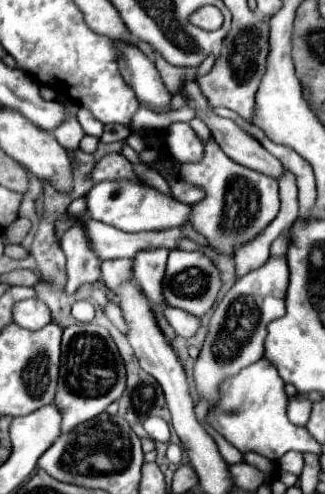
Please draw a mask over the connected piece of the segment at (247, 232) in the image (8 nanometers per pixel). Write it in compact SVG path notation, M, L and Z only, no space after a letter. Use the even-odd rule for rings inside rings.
M214 140L206 144L206 152L200 162L182 164L178 178L204 190L204 198L192 204L190 224L206 238L214 252L224 256L234 256L236 246L256 238L256 234L260 234L260 230L264 230L264 226L268 226L268 222L272 222L280 210L278 182L266 174L236 164Z

